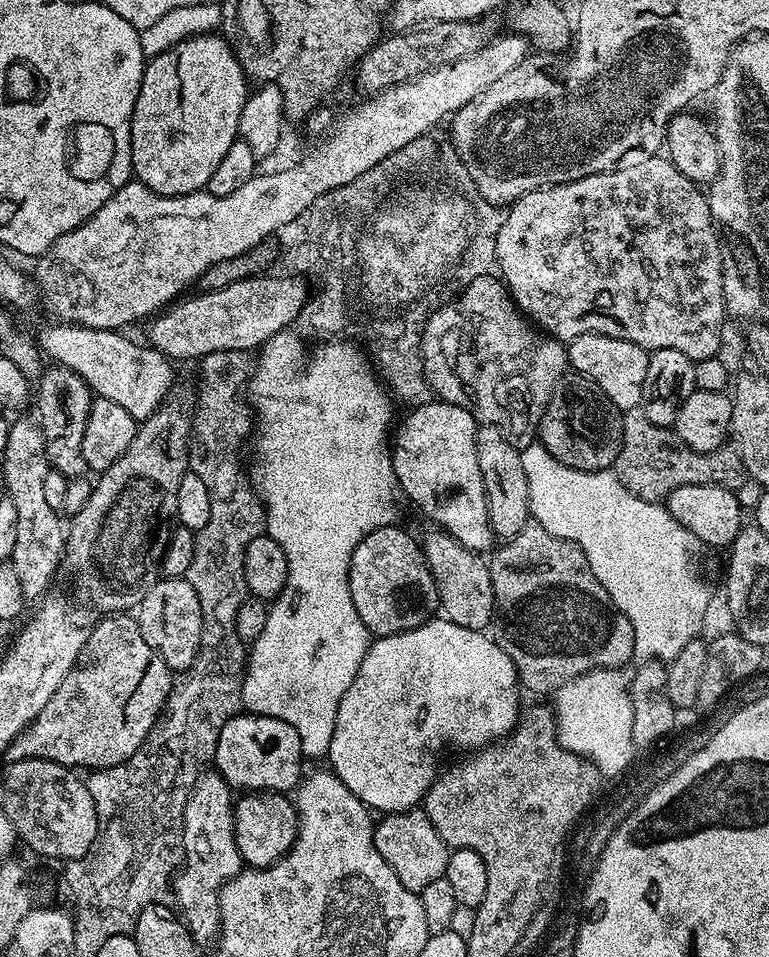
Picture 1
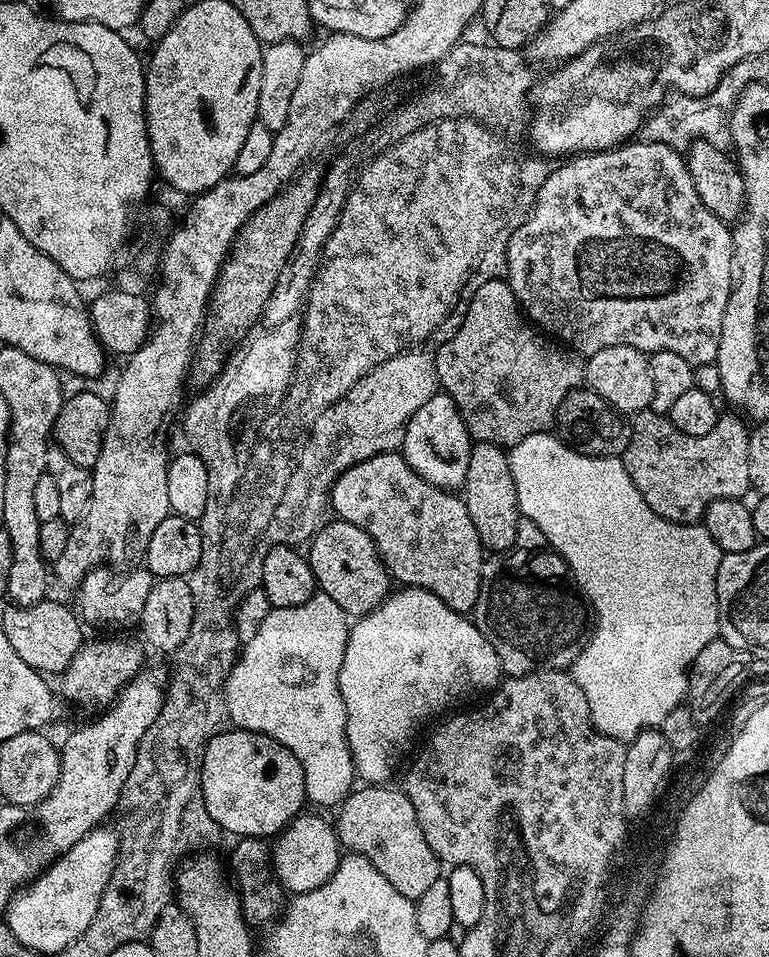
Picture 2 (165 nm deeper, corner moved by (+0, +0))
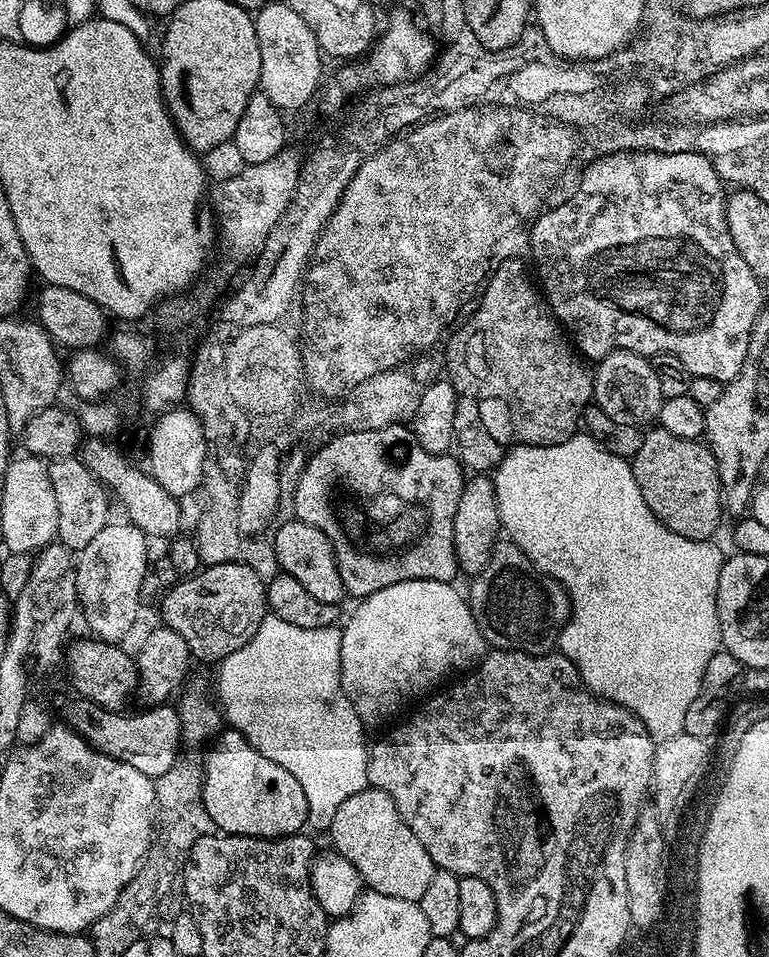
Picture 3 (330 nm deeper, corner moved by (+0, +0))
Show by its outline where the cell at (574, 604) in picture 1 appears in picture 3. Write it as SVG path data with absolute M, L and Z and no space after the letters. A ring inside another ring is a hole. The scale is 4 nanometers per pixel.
M511 542L497 543L492 552L490 562L478 573L471 577L472 584L466 588L468 607L472 609L478 630L482 630L485 645L501 652L525 652L541 656L544 652L553 651L557 647L560 631L572 614L572 604L568 601L568 591L557 580L541 575L533 568L530 558L517 544Z

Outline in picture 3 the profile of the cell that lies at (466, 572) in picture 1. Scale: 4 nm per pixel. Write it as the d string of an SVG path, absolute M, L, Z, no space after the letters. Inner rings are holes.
M403 423L387 424L378 429L362 429L360 431L344 430L333 435L333 440L328 440L320 449L313 451L307 459L300 476L295 477L296 484L296 512L295 519L306 522L310 526L318 526L322 534L326 534L332 548L336 551L338 570L342 574L344 591L349 597L363 598L382 590L386 586L394 586L403 580L433 580L443 584L452 584L458 576L460 567L454 554L454 510L458 506L458 498L464 489L466 479L465 469L459 459L452 454L437 454L427 452L417 442L411 427Z

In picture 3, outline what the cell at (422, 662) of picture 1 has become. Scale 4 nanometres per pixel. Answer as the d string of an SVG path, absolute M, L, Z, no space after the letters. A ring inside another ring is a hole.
M403 580L363 597L357 604L360 605L356 613L349 618L348 625L343 625L340 634L340 684L352 703L352 709L365 726L378 723L380 716L394 715L411 700L419 701L427 697L449 678L475 668L486 655L482 630L478 630L472 609L468 607L461 589L459 592L452 584L433 580Z

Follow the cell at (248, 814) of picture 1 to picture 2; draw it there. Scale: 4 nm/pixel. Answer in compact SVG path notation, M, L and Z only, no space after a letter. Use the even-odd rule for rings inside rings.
M301 814L288 823L270 844L270 867L274 879L285 893L309 892L320 888L340 864L342 845L331 819Z

